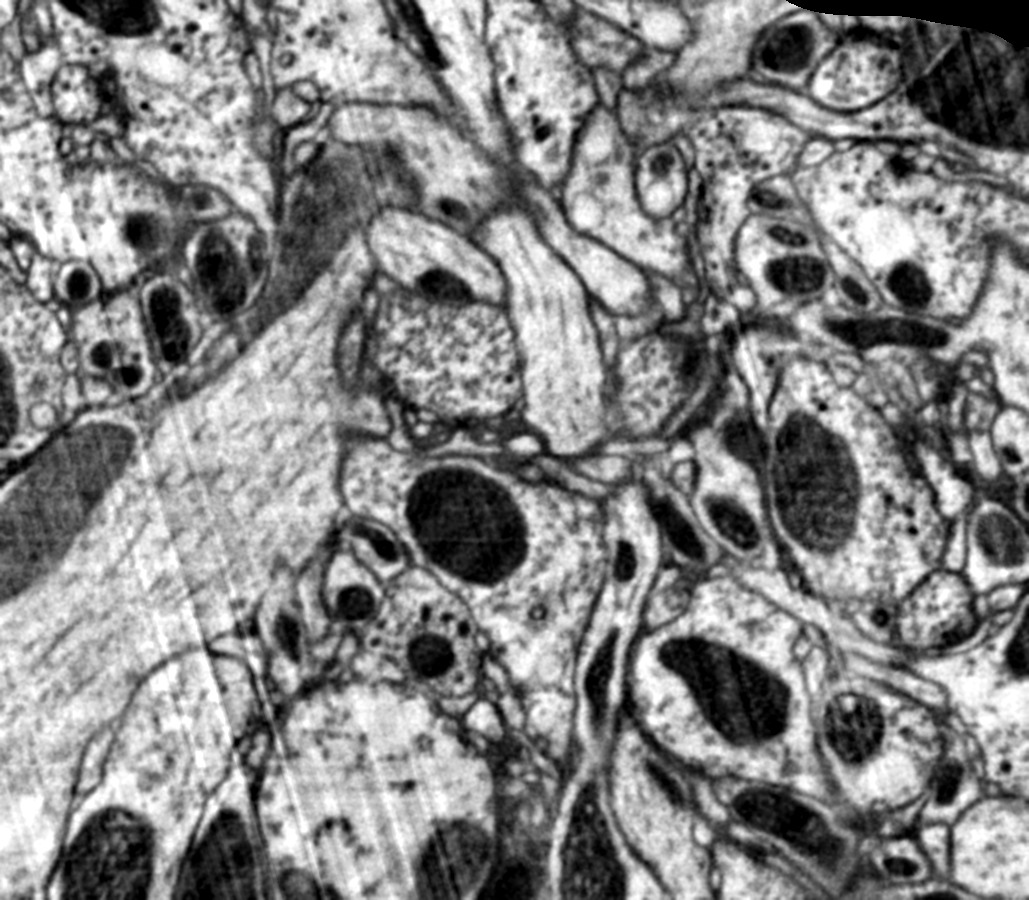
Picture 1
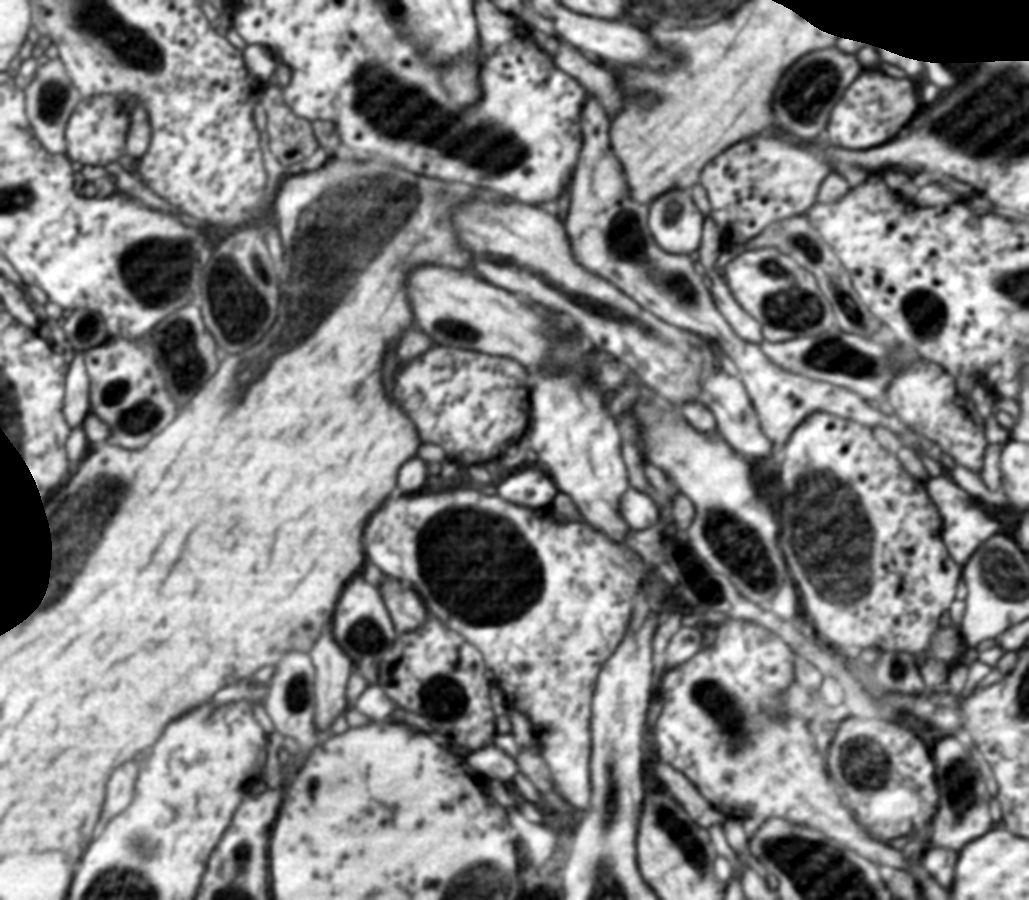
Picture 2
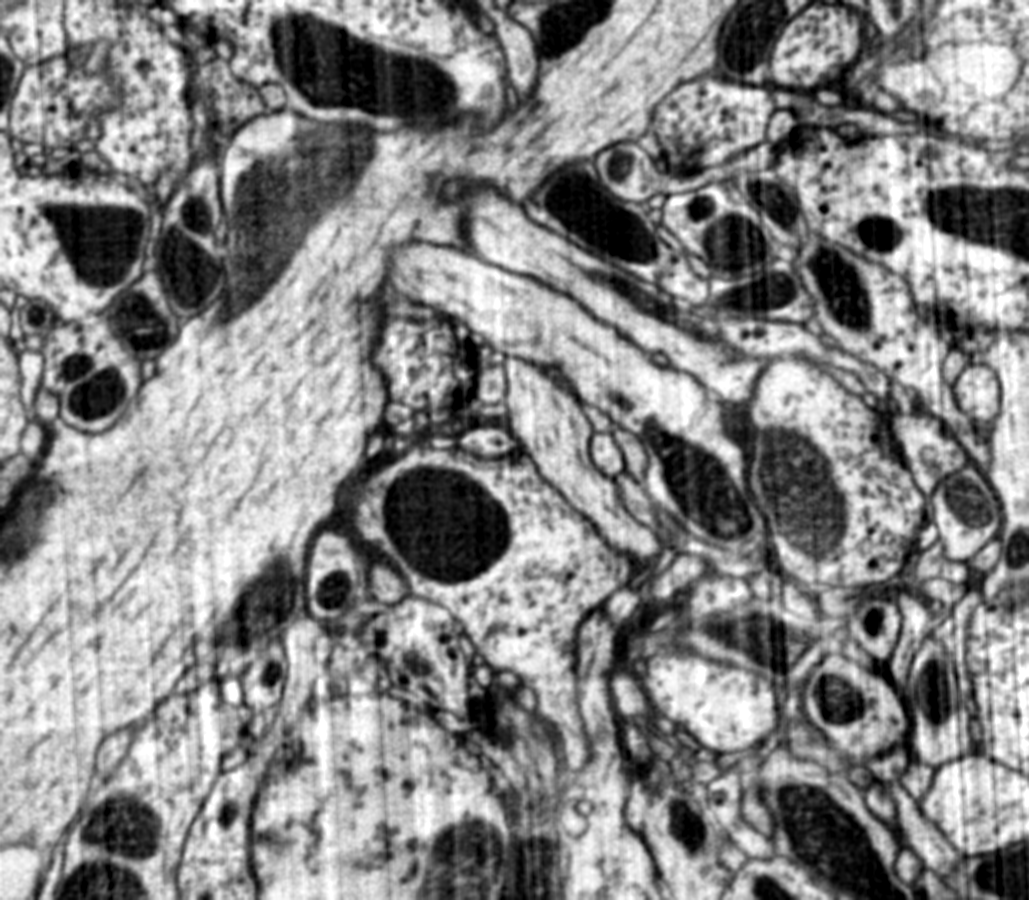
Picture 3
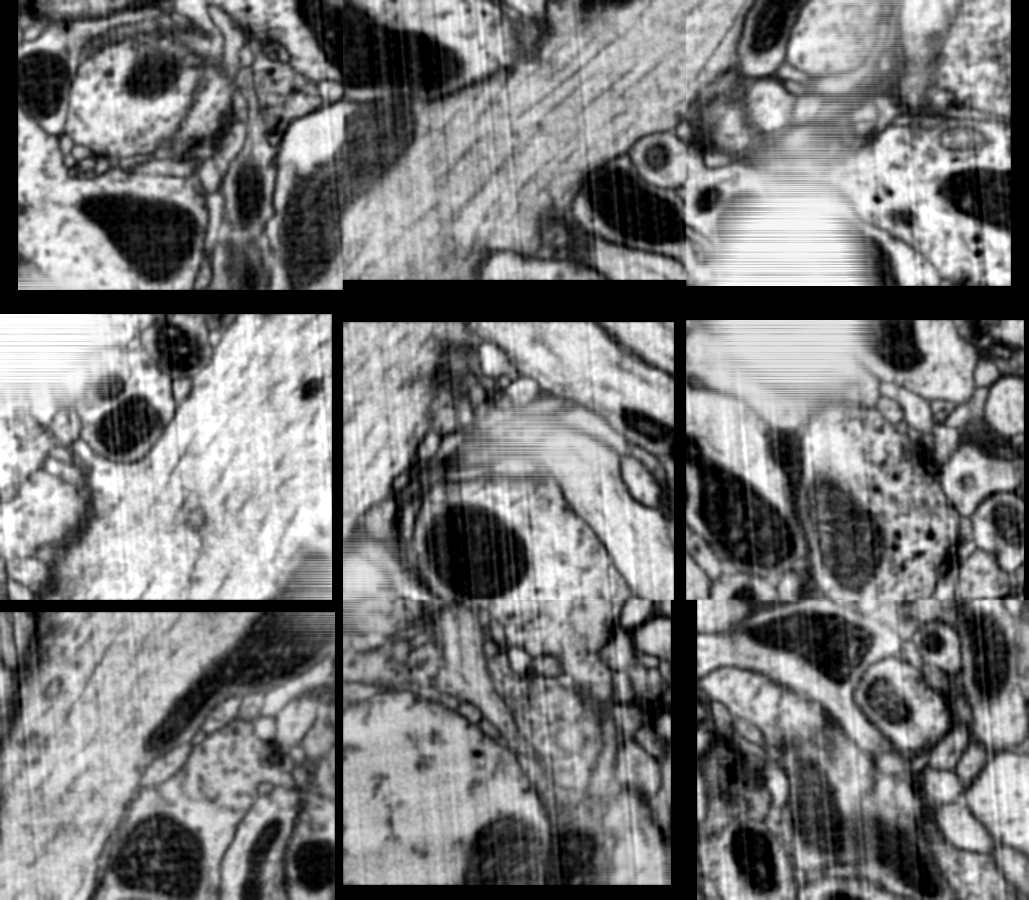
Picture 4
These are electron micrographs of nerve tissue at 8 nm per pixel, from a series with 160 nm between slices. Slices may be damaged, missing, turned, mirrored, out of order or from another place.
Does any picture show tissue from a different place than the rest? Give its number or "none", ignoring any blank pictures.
none

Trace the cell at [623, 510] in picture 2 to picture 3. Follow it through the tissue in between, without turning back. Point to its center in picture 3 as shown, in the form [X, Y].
[606, 455]

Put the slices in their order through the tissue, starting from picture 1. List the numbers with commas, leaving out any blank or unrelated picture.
1, 2, 3, 4

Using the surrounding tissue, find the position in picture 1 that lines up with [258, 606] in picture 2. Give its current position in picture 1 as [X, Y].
[249, 565]

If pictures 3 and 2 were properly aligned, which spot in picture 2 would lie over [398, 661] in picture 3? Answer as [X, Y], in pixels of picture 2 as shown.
[427, 701]

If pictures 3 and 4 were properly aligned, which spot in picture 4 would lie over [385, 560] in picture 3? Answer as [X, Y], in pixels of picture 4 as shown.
[412, 591]

